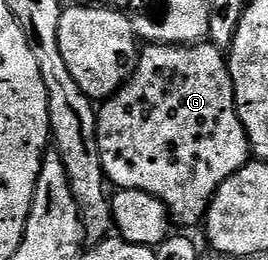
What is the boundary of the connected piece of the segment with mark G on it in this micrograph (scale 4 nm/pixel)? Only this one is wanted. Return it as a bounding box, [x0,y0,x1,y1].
[96,41,252,227]

